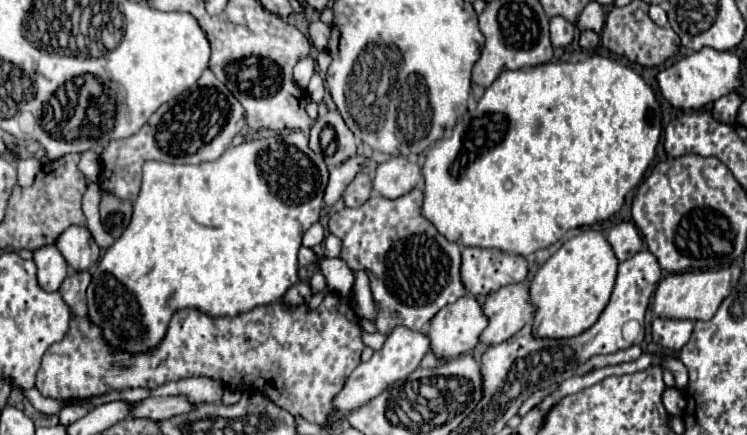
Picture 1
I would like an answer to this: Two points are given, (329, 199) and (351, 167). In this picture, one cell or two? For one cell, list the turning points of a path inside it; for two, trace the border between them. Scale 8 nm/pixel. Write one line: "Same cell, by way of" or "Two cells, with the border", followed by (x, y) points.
Same cell, by way of (336, 182)

